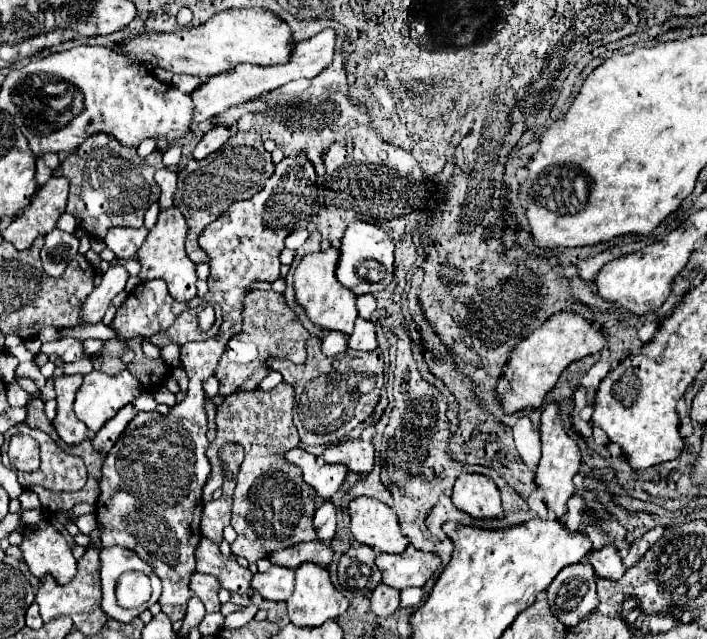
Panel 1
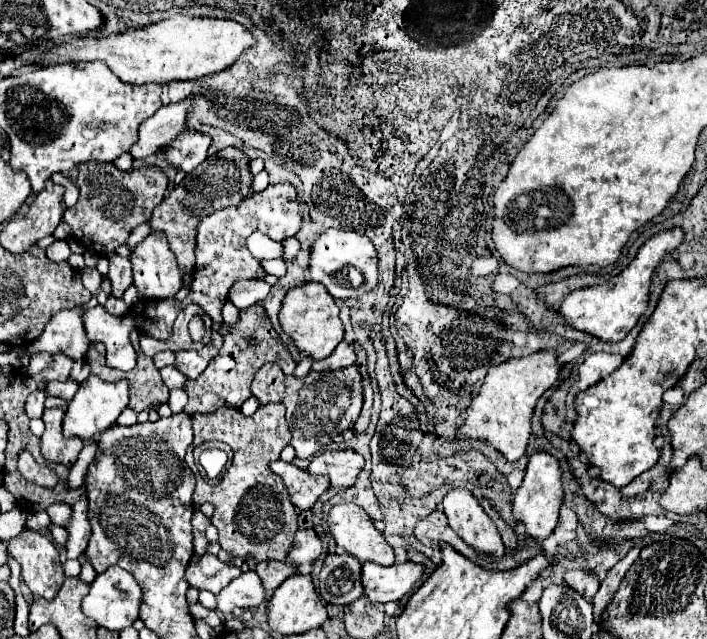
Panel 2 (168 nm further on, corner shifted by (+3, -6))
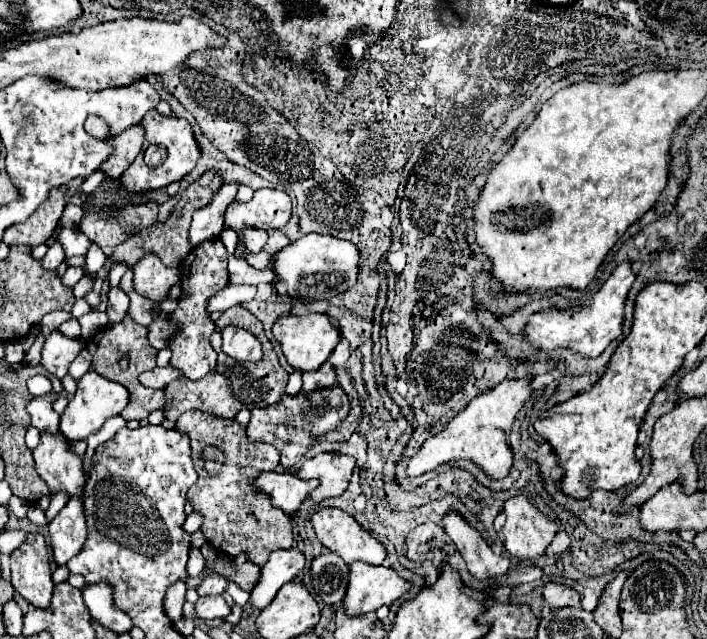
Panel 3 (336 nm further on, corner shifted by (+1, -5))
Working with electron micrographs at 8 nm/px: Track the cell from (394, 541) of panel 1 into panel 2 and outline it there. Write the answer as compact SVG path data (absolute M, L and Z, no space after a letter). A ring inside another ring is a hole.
M333 506L327 522L337 546L345 548L345 552L355 556L357 560L375 562L381 566L391 566L395 562L393 548L385 540L383 532L373 526L373 520L361 506Z

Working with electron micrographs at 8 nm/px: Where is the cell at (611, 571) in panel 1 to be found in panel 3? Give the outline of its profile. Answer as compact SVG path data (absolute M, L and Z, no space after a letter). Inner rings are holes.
M547 583L543 587L543 603L553 611L553 609L563 609L563 607L579 607L579 593L569 589L567 585L559 583Z

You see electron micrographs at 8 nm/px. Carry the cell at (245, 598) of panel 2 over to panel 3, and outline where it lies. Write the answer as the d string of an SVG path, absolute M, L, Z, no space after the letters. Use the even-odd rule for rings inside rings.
M221 595L213 597L199 597L195 603L195 617L203 621L213 621L213 619L225 619L227 617L227 603Z

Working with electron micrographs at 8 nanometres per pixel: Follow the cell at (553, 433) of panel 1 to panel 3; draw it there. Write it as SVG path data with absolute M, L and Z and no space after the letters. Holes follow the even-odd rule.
M523 495L505 501L501 513L505 515L501 529L505 551L521 563L541 557L557 533L557 523L547 519Z

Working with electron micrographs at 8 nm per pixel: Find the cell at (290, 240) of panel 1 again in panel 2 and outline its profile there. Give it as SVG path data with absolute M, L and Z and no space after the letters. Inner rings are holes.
M255 232L255 234L249 236L247 248L249 248L249 252L251 252L255 258L261 258L261 260L281 258L281 256L283 256L283 244L271 240L269 236L265 236L265 234L261 234L261 232Z

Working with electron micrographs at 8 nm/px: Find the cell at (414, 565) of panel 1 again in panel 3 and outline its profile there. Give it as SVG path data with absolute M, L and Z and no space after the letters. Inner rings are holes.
M357 561L349 565L349 593L343 597L343 609L353 617L365 615L401 599L409 587L393 569Z

